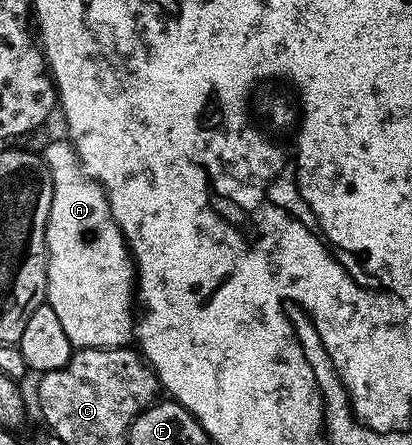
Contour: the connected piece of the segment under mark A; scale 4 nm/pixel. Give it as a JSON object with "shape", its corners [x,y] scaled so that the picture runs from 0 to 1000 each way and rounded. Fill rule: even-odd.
{"shape":[[[167,315],[131,317],[107,342],[131,427],[112,503],[112,676],[136,699],[172,778],[192,784],[294,784],[318,773],[330,748],[330,607],[325,582],[277,497],[257,434],[189,364]]]}

